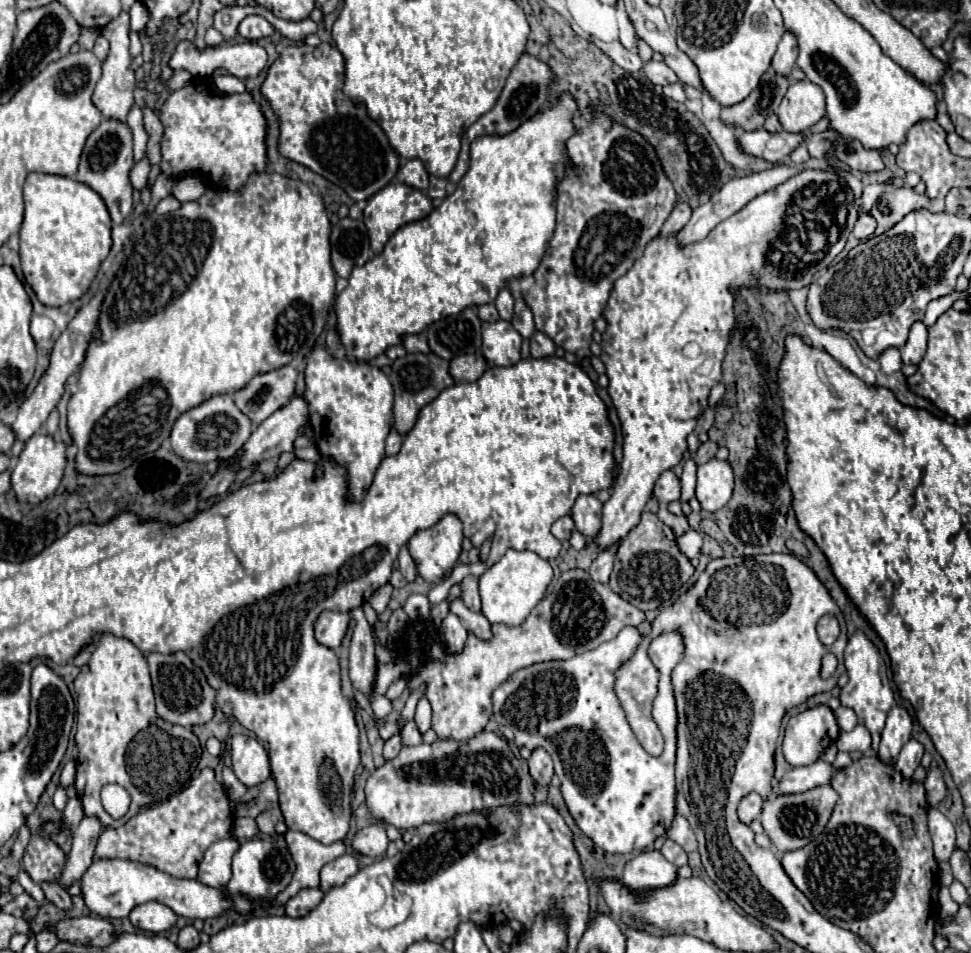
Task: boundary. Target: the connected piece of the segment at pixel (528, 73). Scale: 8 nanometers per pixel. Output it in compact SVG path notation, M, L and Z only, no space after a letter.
M524 54L518 64L514 66L514 70L510 72L508 80L506 80L506 86L500 94L500 98L496 100L496 106L486 112L484 116L480 116L480 120L476 120L468 130L466 134L462 136L462 150L460 150L460 156L458 156L458 162L454 166L454 170L450 172L448 176L448 182L450 184L458 184L460 178L466 174L468 170L468 164L470 164L470 158L468 158L468 146L474 138L478 136L486 136L486 134L508 134L512 130L516 130L526 118L534 116L540 108L544 108L550 100L550 92L548 92L548 84L552 80L552 72L548 68L548 64L540 62L538 58L530 56L530 54Z

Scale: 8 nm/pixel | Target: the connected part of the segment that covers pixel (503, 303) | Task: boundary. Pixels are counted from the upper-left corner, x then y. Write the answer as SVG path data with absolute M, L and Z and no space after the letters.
M508 288L500 290L500 294L498 294L498 298L496 298L494 304L496 304L498 314L500 314L502 320L510 320L510 318L512 318L512 312L514 312L514 298L512 298L512 294L510 294Z

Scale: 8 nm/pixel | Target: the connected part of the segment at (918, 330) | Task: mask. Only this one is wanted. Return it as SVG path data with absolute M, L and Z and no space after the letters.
M918 320L910 328L908 342L904 344L904 348L900 348L902 362L904 364L918 364L926 352L926 342L928 342L928 328L924 326L924 322Z

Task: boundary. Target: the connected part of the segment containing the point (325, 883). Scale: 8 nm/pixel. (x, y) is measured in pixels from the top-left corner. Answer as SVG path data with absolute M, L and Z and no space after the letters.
M344 854L332 862L328 862L322 870L320 870L320 888L324 892L328 892L334 886L344 884L350 876L354 876L358 872L358 860L352 854Z

